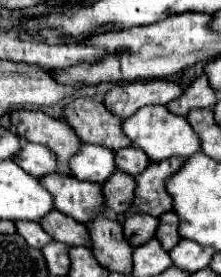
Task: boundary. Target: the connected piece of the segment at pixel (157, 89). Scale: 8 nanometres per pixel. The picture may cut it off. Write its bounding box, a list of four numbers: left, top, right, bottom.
[104,79,182,119]

